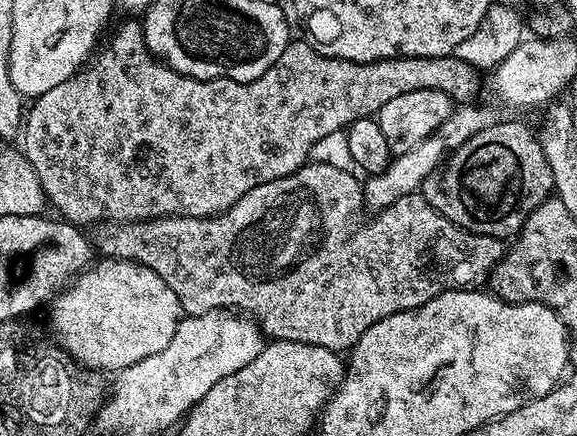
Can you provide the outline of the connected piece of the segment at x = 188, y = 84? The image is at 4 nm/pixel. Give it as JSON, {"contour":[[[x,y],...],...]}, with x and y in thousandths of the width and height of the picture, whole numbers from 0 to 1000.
{"contour":[[[215,44],[215,50],[211,50],[210,57],[196,71],[194,87],[191,87],[187,96],[184,94],[185,92],[172,106],[170,119],[151,142],[149,156],[144,163],[130,167],[127,177],[114,181],[114,190],[101,190],[101,200],[92,200],[87,209],[80,209],[80,213],[71,222],[61,225],[61,229],[50,239],[55,241],[50,250],[47,243],[45,257],[38,268],[38,303],[33,307],[33,314],[36,312],[35,326],[31,326],[33,339],[38,344],[43,365],[52,374],[52,383],[59,383],[59,401],[66,401],[66,420],[73,420],[73,438],[76,440],[81,468],[88,472],[88,477],[92,470],[92,475],[104,486],[99,491],[102,491],[109,505],[118,507],[123,516],[133,521],[147,521],[146,516],[165,521],[175,511],[258,507],[269,498],[376,498],[378,491],[392,486],[392,482],[395,482],[406,466],[412,466],[412,456],[419,456],[419,447],[426,447],[426,438],[433,438],[454,420],[468,420],[475,411],[489,411],[496,401],[503,401],[510,392],[516,392],[523,385],[536,362],[539,362],[541,342],[551,328],[551,319],[565,319],[565,310],[591,303],[598,291],[610,284],[612,278],[657,261],[659,250],[662,245],[669,245],[669,236],[676,236],[676,227],[690,227],[690,218],[704,218],[704,209],[766,209],[775,218],[775,222],[782,222],[785,234],[811,236],[823,225],[818,220],[821,220],[832,204],[834,170],[815,144],[808,144],[802,128],[797,126],[783,128],[783,177],[683,177],[686,154],[631,154],[631,140],[601,140],[600,135],[567,131],[565,126],[553,122],[546,103],[536,99],[532,92],[522,89],[522,94],[508,92],[501,99],[496,108],[496,117],[489,117],[485,133],[478,138],[478,142],[473,144],[459,167],[447,172],[447,181],[440,181],[438,186],[400,186],[390,177],[380,177],[378,181],[364,181],[362,186],[345,186],[343,181],[324,177],[308,163],[302,163],[295,151],[286,149],[282,140],[265,131],[263,124],[258,122],[253,99],[250,96],[250,62],[241,46]]]}

